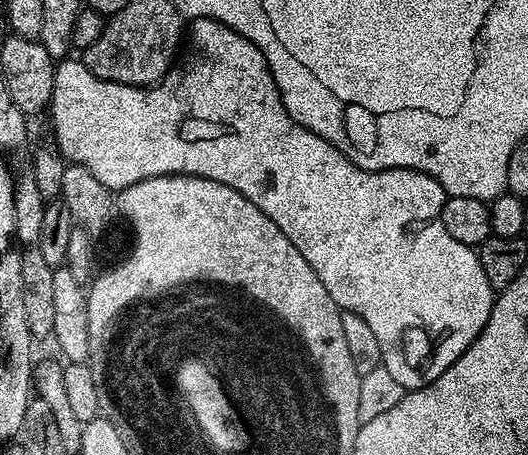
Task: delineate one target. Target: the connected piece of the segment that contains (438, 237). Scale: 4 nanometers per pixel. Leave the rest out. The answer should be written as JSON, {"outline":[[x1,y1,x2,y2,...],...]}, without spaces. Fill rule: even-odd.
{"outline":[[192,19,189,23,189,38,185,43,185,51,186,47,187,64,168,71,167,76,161,82,154,83,152,87,134,87,105,81,89,73,87,66,75,57,56,62,49,116,51,115,51,127,55,130,54,143,59,147,59,152,66,162,89,169,89,173,93,173,93,177,97,177,97,181,101,181,101,185,105,185,113,193,123,191,129,185,137,185,137,181,162,175,192,175,200,180,217,181,221,185,229,185,229,189,237,189,241,197,253,201,253,205,257,205,257,209,261,209,261,213,265,213,265,217,269,217,269,221,273,221,273,225,277,225,277,229,281,229,281,233,289,237,290,246,295,253,309,261,313,273,321,277,321,287,329,289,331,302,343,311,357,313,357,317,362,317,369,324,369,329,373,329,373,334,381,344,382,367,389,369,389,373,393,373,396,381,401,381,404,389,424,387,437,377,441,377,441,373,445,373,445,369,449,369,449,365,453,365,453,361,457,361,457,357,461,357,461,353,465,353,465,349,473,345,481,329,485,329,491,316,491,305,496,297,496,292,489,285,489,277,485,277,485,269,481,269,478,250,461,245,461,241,445,233,441,209,449,196,442,185,433,177,421,173,416,167,413,169,390,167,384,171,361,169,332,143,317,137,317,133,297,125,285,109,266,57,257,45,253,45,253,41,241,37,241,33,212,19]]}

